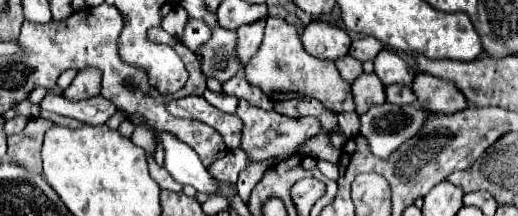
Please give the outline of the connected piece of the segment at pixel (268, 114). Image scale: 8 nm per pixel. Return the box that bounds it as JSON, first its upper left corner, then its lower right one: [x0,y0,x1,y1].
[237,101,321,163]

